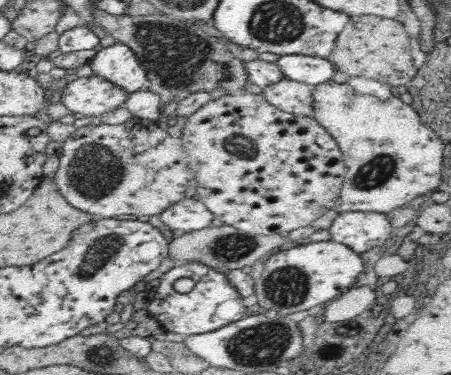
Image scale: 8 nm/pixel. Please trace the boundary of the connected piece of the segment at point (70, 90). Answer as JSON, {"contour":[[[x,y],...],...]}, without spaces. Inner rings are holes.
{"contour":[[[93,74],[68,82],[60,92],[59,101],[76,116],[92,117],[121,105],[127,95],[116,84]]]}

